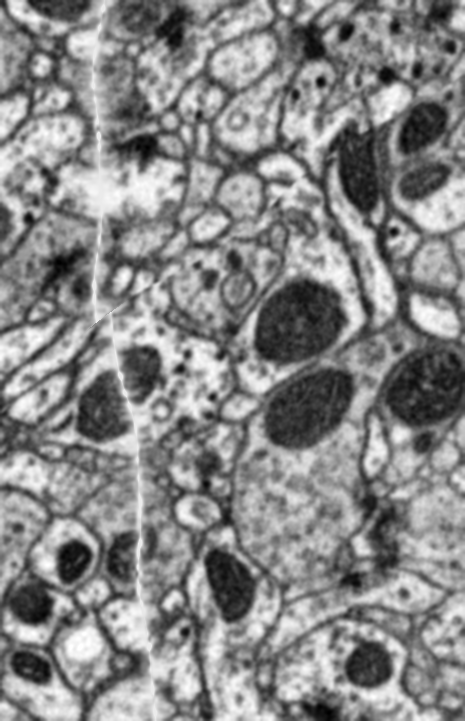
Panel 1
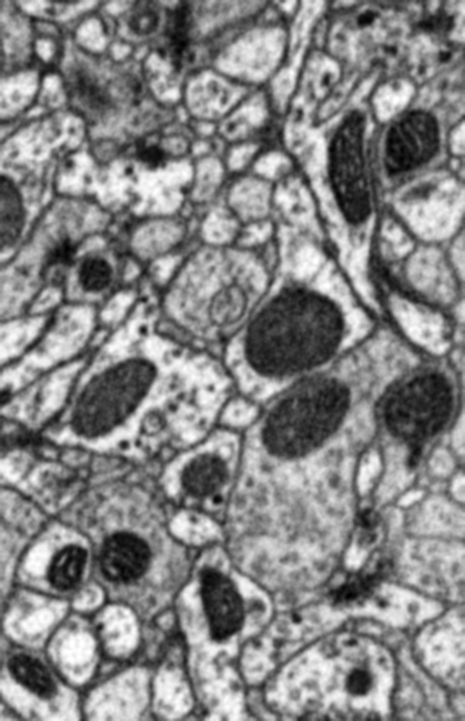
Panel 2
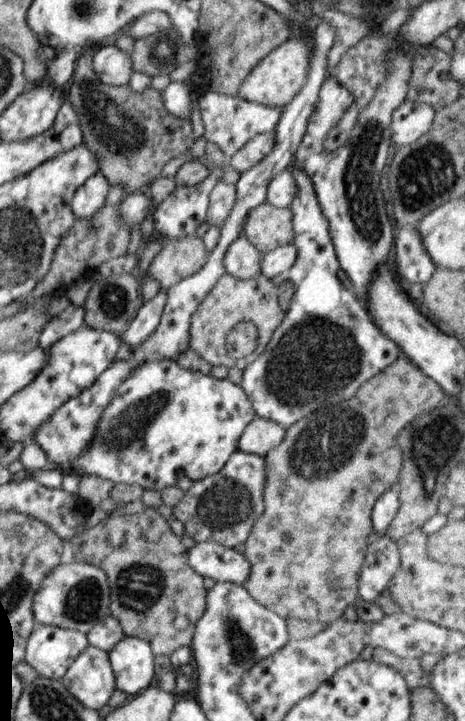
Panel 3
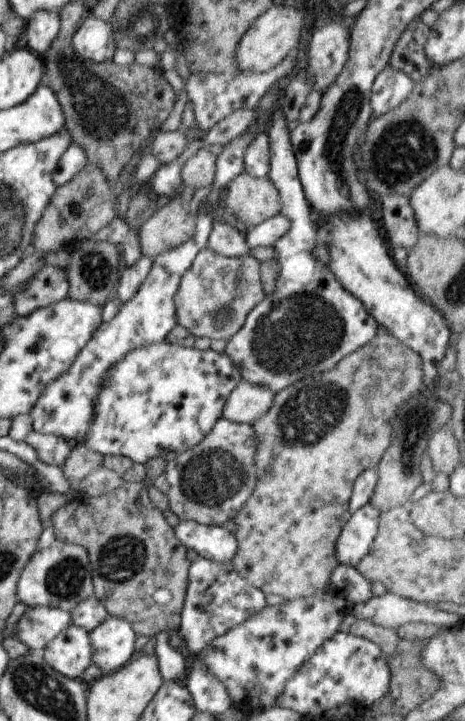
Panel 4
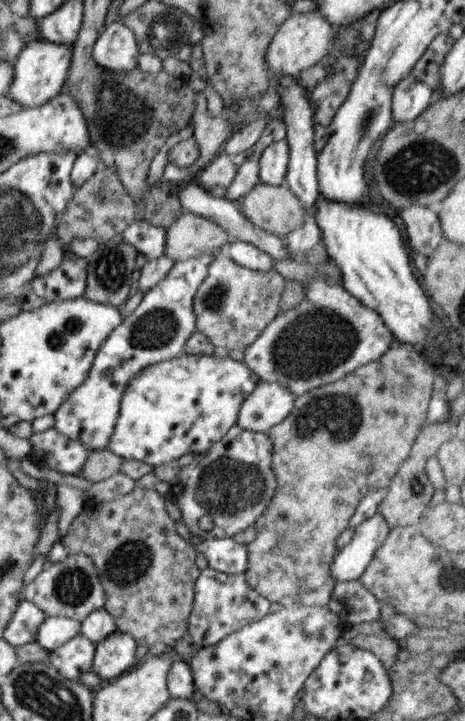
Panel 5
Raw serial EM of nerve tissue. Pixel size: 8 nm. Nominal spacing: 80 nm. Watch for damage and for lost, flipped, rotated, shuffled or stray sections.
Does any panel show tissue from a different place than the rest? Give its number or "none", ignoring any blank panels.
none

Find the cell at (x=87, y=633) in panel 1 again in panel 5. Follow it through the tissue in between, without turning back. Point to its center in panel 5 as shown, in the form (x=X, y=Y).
(x=72, y=660)

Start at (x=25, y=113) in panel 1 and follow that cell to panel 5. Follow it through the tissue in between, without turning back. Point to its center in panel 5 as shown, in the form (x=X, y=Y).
(x=40, y=70)

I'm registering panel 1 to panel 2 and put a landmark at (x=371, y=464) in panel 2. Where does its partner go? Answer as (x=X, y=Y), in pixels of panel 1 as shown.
(x=378, y=452)

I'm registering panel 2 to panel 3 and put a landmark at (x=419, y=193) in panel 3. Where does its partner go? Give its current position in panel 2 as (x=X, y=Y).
(x=401, y=164)

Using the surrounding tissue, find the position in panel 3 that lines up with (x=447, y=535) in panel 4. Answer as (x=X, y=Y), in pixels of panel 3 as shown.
(x=464, y=564)

